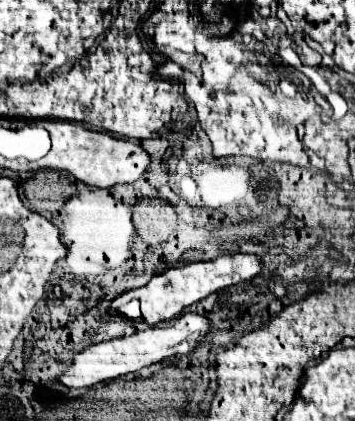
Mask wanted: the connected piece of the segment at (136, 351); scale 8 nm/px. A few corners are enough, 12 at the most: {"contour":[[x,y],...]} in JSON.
{"contour":[[198,313],[88,345],[66,387],[112,381],[190,353],[210,331]]}

